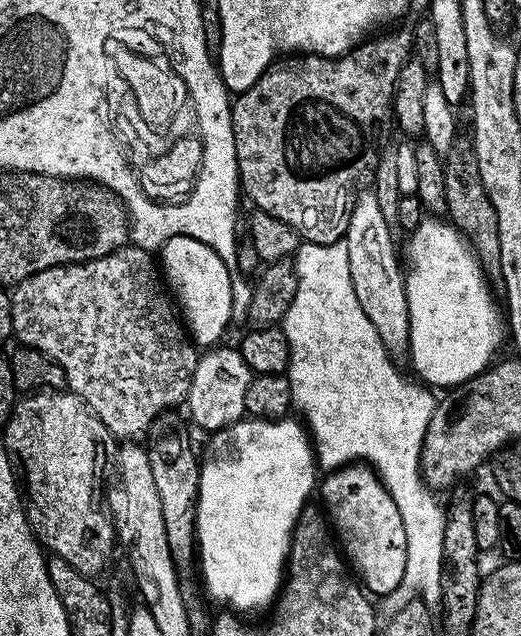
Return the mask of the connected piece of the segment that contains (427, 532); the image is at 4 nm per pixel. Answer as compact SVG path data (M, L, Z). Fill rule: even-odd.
M300 242L293 262L299 283L297 293L281 324L289 341L291 354L285 374L291 386L294 410L300 411L298 414L315 448L318 470L323 473L339 471L356 461L362 461L373 468L387 492L393 497L401 513L401 521L405 525L405 577L396 589L394 598L400 599L398 602L403 605L419 596L427 601L438 600L444 567L442 541L447 512L444 504L439 504L440 496L427 487L420 475L419 463L426 426L433 416L437 399L430 395L432 392L422 382L410 383L409 380L402 379L398 369L391 364L392 356L385 349L377 329L373 329L373 321L365 317L365 309L361 309L361 301L357 301L357 293L353 293L346 242Z

